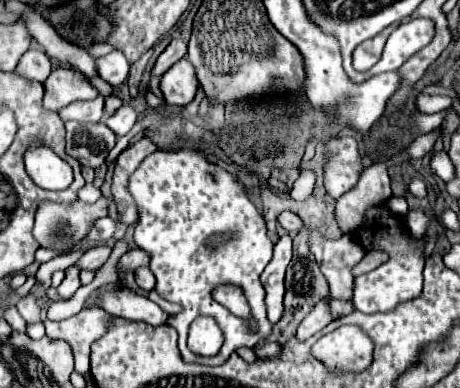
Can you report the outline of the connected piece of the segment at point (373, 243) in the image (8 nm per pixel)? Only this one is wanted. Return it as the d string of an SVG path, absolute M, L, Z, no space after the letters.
M384 203L378 207L372 207L356 231L358 243L364 251L386 251L390 253L388 263L380 265L376 273L366 273L354 279L354 307L362 313L380 313L390 311L402 301L410 301L422 293L422 269L424 269L424 245L426 237L410 237L406 233L406 225L402 225L404 219L396 217Z

